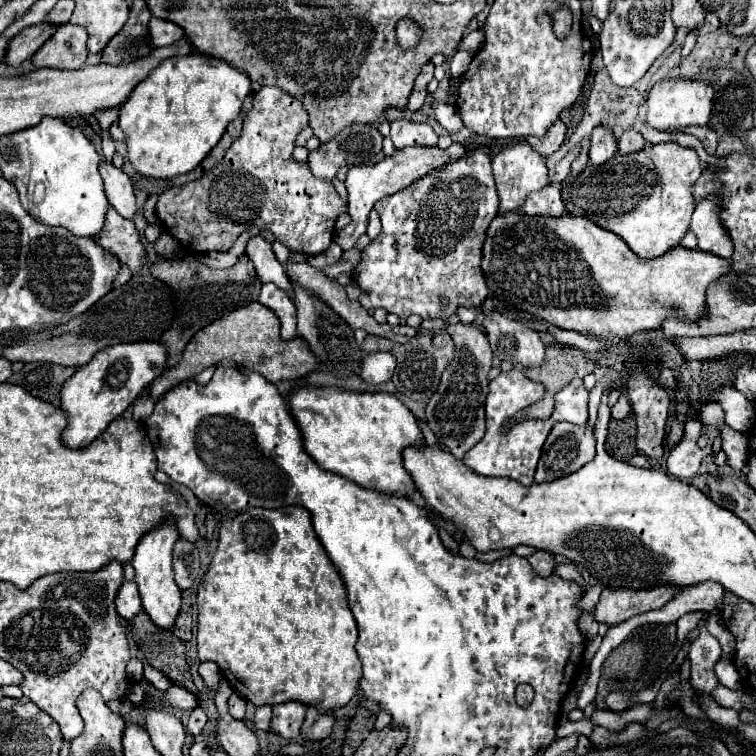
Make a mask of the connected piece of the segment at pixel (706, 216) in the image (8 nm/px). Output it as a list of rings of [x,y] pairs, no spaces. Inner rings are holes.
[[[714,190],[704,200],[698,202],[692,216],[690,230],[696,234],[700,250],[706,250],[730,260],[732,240],[720,222],[720,212],[722,212],[722,194],[720,190]]]

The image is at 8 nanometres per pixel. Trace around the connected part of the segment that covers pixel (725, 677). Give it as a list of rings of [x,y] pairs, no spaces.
[[[718,660],[718,664],[714,666],[714,674],[718,678],[720,684],[724,684],[726,688],[732,688],[732,690],[738,690],[740,688],[740,676],[736,676],[734,672],[736,668],[732,666],[730,660]]]

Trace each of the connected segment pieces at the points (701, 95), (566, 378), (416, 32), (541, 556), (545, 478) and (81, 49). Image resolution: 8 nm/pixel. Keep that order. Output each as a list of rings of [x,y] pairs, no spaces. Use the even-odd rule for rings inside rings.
[[[662,80],[656,82],[646,100],[646,118],[644,122],[658,132],[668,132],[672,128],[688,128],[688,126],[706,126],[712,110],[712,86],[702,80]]]
[[[548,348],[546,360],[540,370],[526,370],[526,376],[530,376],[534,382],[542,382],[548,392],[560,392],[564,386],[568,386],[574,378],[584,378],[586,374],[592,374],[596,364],[576,348],[572,352],[560,350],[560,348]]]
[[[410,18],[398,20],[398,24],[396,24],[396,40],[398,40],[400,48],[404,48],[404,50],[414,48],[422,40],[422,36],[424,36],[424,28],[418,22],[414,22]]]
[[[538,550],[528,558],[528,562],[534,566],[536,574],[540,574],[540,576],[548,576],[554,572],[554,556],[550,552]]]
[[[556,424],[544,444],[534,482],[552,482],[580,470],[596,454],[596,440],[590,426]]]
[[[64,24],[44,46],[32,56],[34,68],[78,70],[86,64],[86,30],[74,24]]]

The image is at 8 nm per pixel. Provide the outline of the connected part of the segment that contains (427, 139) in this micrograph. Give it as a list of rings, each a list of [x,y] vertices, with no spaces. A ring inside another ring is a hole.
[[[394,120],[390,138],[394,142],[394,148],[406,148],[406,146],[428,146],[434,148],[438,142],[438,134],[432,130],[430,124],[414,124],[408,120]]]

